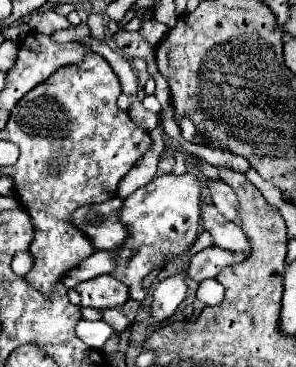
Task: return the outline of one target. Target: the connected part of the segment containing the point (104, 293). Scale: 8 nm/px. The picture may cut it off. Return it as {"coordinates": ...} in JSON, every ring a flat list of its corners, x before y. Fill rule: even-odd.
{"coordinates":[[99,275,89,281,83,281,75,287,75,291,81,295,83,307,97,307,97,309,109,309,109,307,123,307,129,299,129,289,119,279,113,279,111,275]]}

